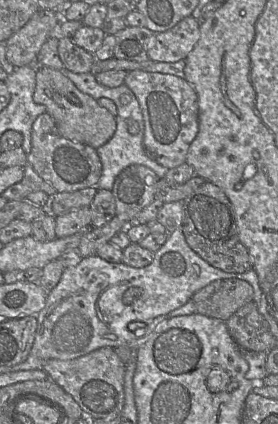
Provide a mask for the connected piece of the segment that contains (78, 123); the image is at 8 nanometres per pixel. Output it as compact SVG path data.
M46 66L37 67L33 98L37 104L47 108L47 113L55 121L58 131L69 140L97 149L106 144L115 134L116 117L96 99L80 91L62 71Z

